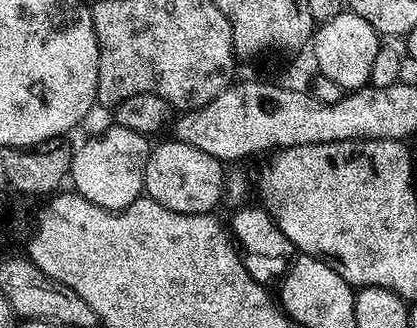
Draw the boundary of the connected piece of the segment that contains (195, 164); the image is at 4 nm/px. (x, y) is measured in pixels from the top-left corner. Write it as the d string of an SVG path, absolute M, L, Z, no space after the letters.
M169 140L169 142L160 142L151 147L148 151L148 159L146 160L146 176L144 177L144 194L152 198L158 204L162 204L166 208L170 208L174 212L186 212L187 214L210 214L217 208L216 205L220 202L220 197L226 194L226 186L224 190L224 170L226 170L225 163L219 162L214 156L210 156L210 152L202 152L202 148L194 148L194 144L186 144L185 142L178 142Z

